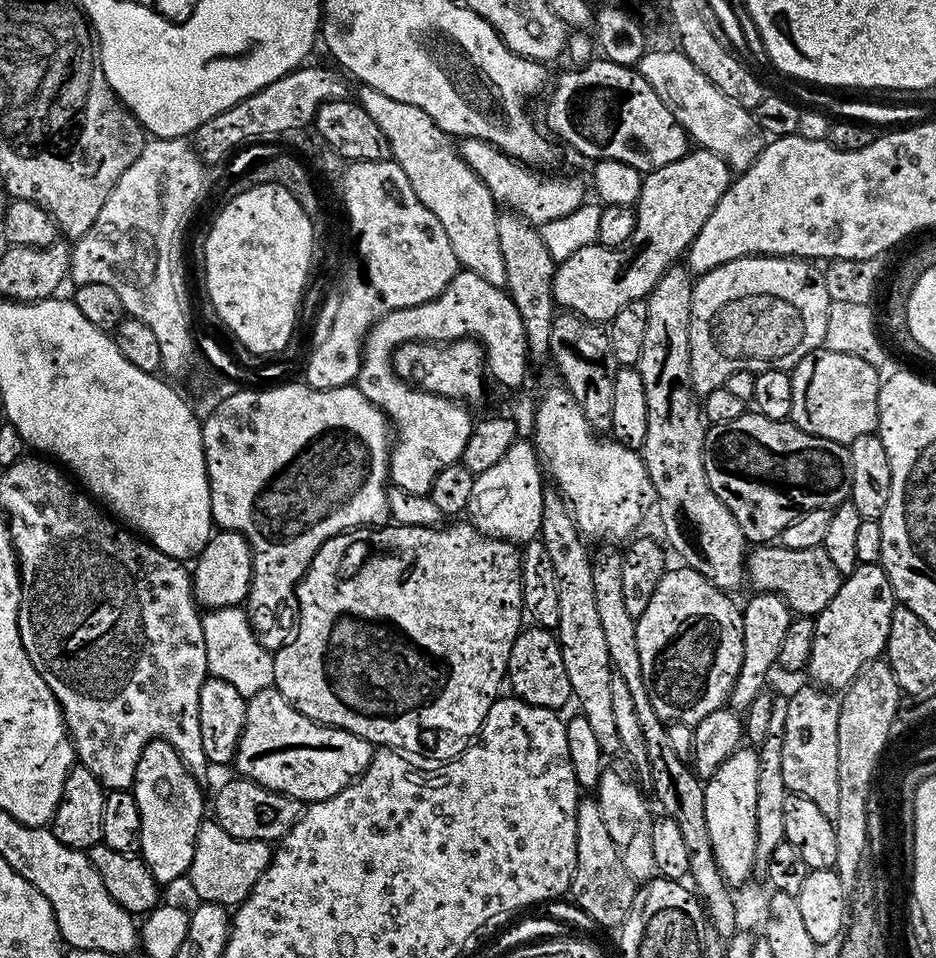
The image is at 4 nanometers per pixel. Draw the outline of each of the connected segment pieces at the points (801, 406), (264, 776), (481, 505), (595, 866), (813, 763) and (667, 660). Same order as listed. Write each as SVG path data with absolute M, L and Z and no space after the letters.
M823 346L806 354L791 369L794 406L790 417L806 434L830 438L830 442L850 445L862 434L876 432L878 394L882 376L874 365L854 354L838 353Z
M275 686L247 697L246 722L234 761L239 775L301 802L334 798L370 766L374 746L345 729L306 718Z
M517 438L497 464L474 477L466 509L467 515L472 515L469 516L471 524L487 536L497 536L517 546L537 539L542 526L542 498L546 491L543 479L533 441Z
M595 798L581 799L576 811L578 838L576 839L576 872L572 876L571 895L576 895L576 904L592 920L604 928L615 929L628 917L630 906L636 897L638 882L626 874L622 858L618 858L618 846L606 830L602 810L598 810Z
M819 686L811 687L812 688L800 688L793 696L789 695L787 697L786 730L782 738L782 782L786 782L786 786L791 795L810 798L810 802L815 802L815 804L818 805L818 810L822 810L822 814L835 818L838 814L838 714L840 713L840 701L827 688Z
M679 566L669 567L664 577L658 582L658 590L654 590L654 598L650 598L650 606L646 606L645 612L640 615L636 622L636 633L638 634L638 658L642 658L642 678L646 682L646 690L650 694L650 706L665 722L673 724L690 724L695 726L706 718L706 714L714 714L714 710L725 707L728 704L728 696L732 693L734 682L738 678L738 670L742 670L742 626L744 618L741 609L731 600L729 593L722 588L715 588L702 574L698 574L692 568Z

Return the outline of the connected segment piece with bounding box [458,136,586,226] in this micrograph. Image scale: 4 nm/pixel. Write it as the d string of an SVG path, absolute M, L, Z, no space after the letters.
M465 136L459 141L458 151L466 166L482 181L497 205L523 216L530 224L539 226L554 222L554 218L566 218L566 214L578 210L585 203L584 188L578 181L563 180L560 176L540 176L544 174L504 155L487 140Z

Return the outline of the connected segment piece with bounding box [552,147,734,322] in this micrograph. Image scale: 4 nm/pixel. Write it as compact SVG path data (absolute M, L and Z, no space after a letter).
M701 147L689 150L674 162L666 162L666 166L653 168L643 177L640 196L634 203L634 234L630 234L628 241L620 248L607 248L597 242L590 246L582 246L582 250L570 254L570 258L559 261L552 282L553 300L561 309L575 312L584 320L607 322L614 318L614 314L618 314L618 310L622 310L622 306L626 306L626 302L645 299L652 287L662 278L664 271L685 255L688 245L698 234L706 218L710 218L714 206L718 206L722 194L726 194L733 179L734 172L728 163L718 154L707 152Z

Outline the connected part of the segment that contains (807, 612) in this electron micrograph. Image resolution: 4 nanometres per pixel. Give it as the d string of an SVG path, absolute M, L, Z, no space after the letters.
M769 542L763 546L753 547L746 556L747 583L749 585L752 583L754 586L753 589L755 589L756 592L773 592L775 596L780 596L784 601L787 602L789 608L792 609L793 613L799 614L801 617L815 618L819 612L826 610L826 606L830 606L830 598L834 598L834 594L838 594L841 579L842 577L840 575L840 571L834 567L833 560L831 560L831 558L826 555L826 550L822 546L818 548L811 548L810 550L790 550L789 548L781 548L779 543Z

